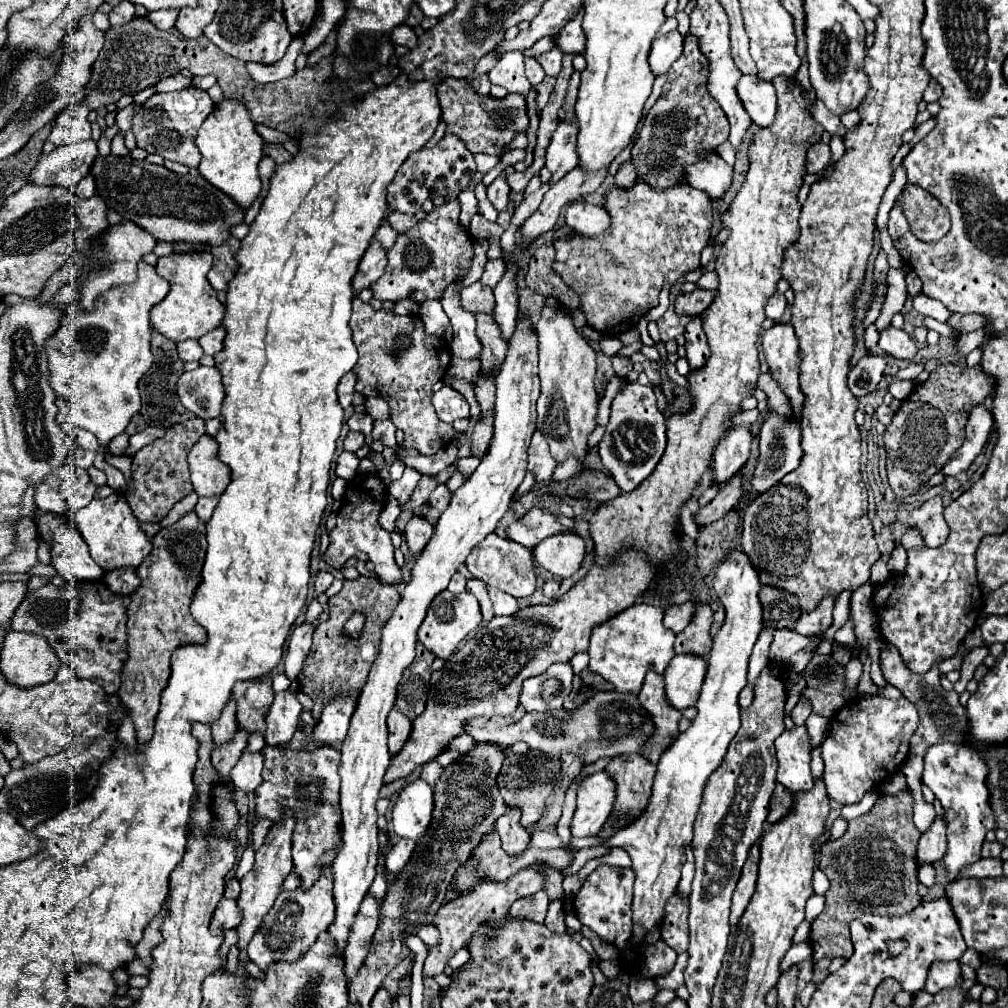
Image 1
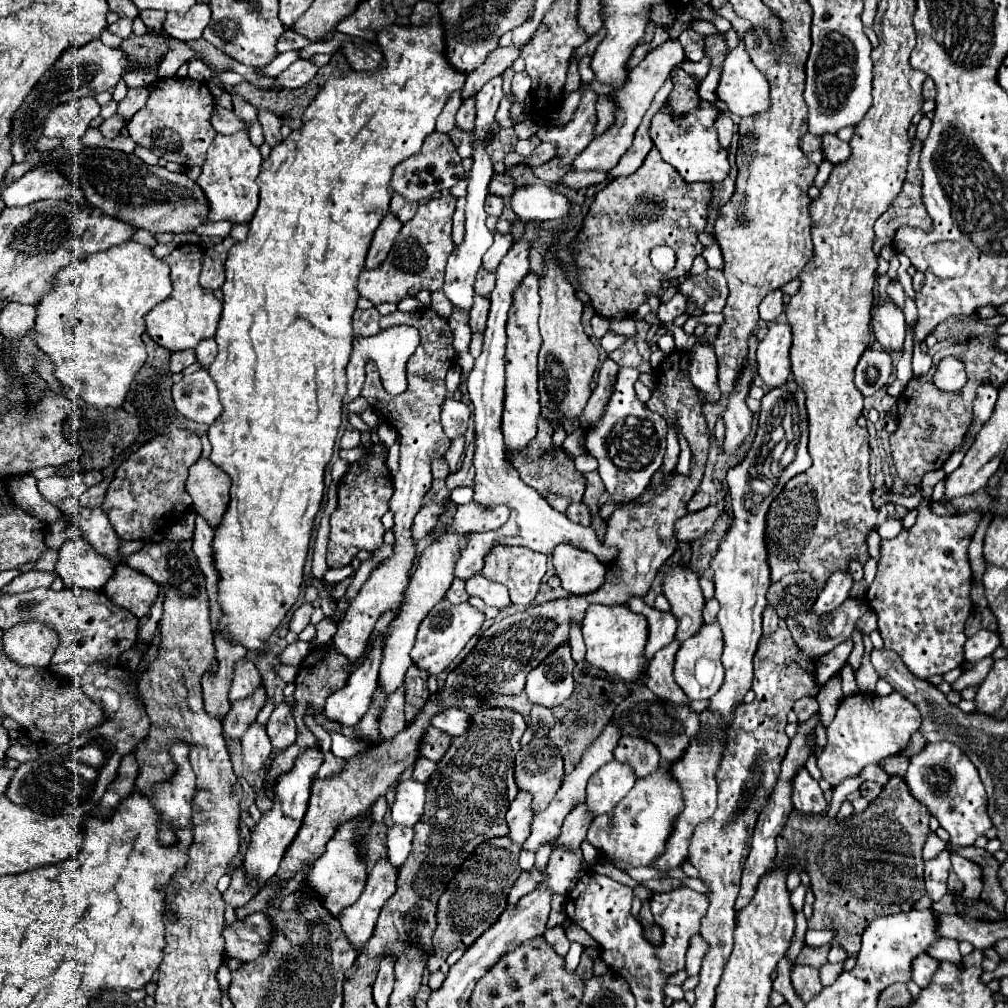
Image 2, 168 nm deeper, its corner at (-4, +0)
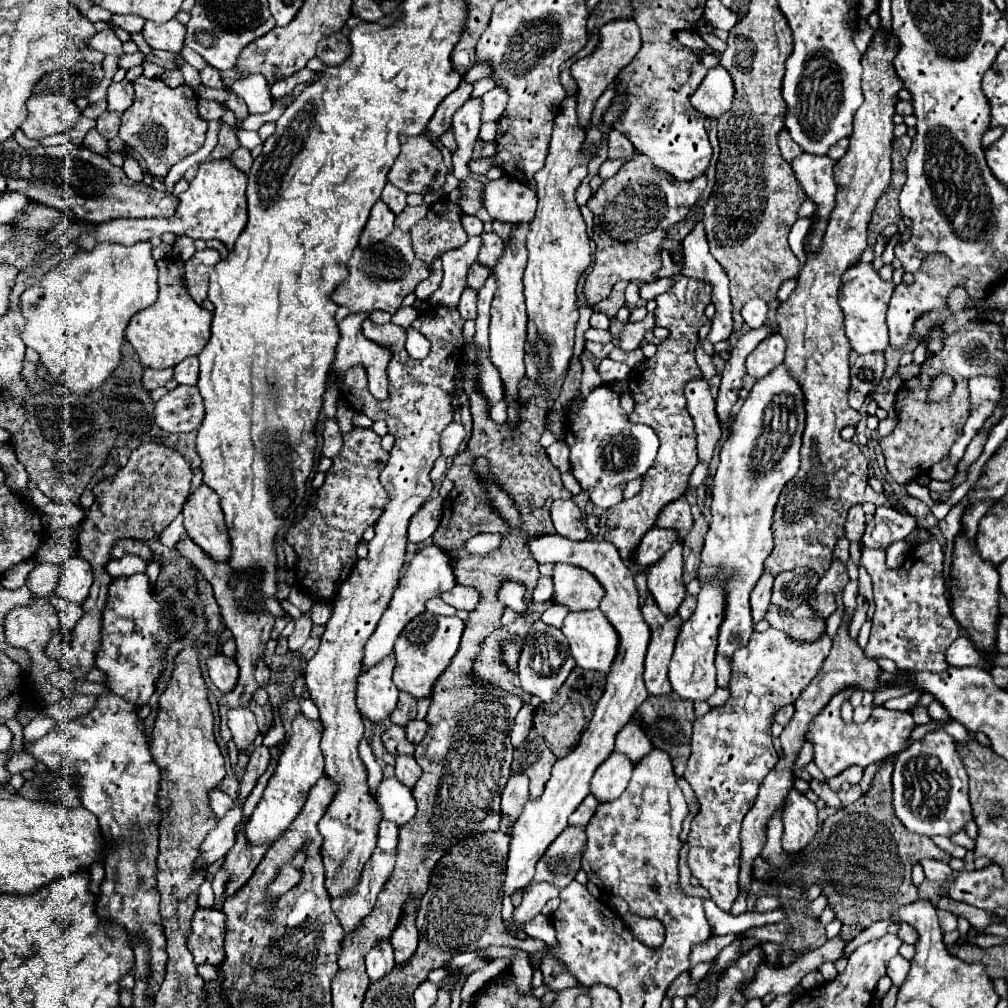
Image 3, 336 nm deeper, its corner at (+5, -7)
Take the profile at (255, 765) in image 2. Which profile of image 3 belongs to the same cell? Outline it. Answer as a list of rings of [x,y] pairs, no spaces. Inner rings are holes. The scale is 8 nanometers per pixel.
[[[237,706],[227,712],[227,718],[229,718],[229,730],[233,732],[233,742],[239,748],[251,746],[257,736],[255,714],[247,706]]]

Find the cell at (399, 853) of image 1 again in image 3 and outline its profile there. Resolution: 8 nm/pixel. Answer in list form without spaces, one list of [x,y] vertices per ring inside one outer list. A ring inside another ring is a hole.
[[[381,820],[381,822],[379,822],[377,848],[383,850],[383,852],[391,852],[391,854],[395,854],[395,850],[397,850],[397,834],[399,834],[399,828],[393,826],[393,822],[385,822],[385,820]]]

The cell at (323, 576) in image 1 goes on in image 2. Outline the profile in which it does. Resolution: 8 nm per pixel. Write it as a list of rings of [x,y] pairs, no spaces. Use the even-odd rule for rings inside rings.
[[[304,603],[304,605],[300,605],[300,607],[294,611],[294,615],[292,615],[290,631],[300,633],[300,631],[310,623],[310,615],[312,615],[312,611],[314,611],[312,603]]]

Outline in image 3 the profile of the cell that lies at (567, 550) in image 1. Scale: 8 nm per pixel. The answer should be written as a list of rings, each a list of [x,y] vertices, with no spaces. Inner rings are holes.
[[[555,564],[555,592],[553,602],[567,606],[569,610],[593,610],[599,608],[603,598],[603,586],[587,570],[571,564]]]

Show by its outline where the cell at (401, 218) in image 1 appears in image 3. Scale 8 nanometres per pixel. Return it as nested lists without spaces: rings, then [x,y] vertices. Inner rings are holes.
[[[387,182],[385,184],[385,188],[383,188],[383,194],[381,194],[381,200],[395,212],[395,214],[399,214],[407,204],[405,204],[405,192],[403,190],[397,190],[391,182]]]

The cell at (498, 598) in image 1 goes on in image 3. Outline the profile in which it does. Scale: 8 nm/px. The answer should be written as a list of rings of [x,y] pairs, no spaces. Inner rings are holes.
[[[455,586],[453,590],[441,594],[443,602],[451,604],[457,610],[473,610],[479,602],[479,592],[475,588],[467,588],[467,586]]]

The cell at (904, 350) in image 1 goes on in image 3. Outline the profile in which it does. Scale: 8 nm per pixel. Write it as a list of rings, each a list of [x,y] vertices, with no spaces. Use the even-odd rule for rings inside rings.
[[[857,262],[845,274],[841,276],[841,294],[839,294],[839,306],[845,316],[845,334],[851,342],[851,348],[857,354],[867,354],[867,352],[883,352],[889,344],[889,330],[885,322],[887,306],[893,294],[895,284],[885,282],[879,278],[879,274],[873,270],[871,264]]]

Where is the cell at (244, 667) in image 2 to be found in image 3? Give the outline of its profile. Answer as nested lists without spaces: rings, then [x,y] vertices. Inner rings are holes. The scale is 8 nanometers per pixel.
[[[217,654],[207,660],[207,670],[211,682],[221,690],[221,692],[231,692],[237,684],[239,678],[239,668],[233,658],[227,658],[223,654]]]

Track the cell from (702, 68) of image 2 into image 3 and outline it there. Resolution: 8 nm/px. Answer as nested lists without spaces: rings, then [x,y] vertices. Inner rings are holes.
[[[611,130],[611,134],[609,134],[609,158],[621,158],[621,156],[629,156],[633,152],[635,152],[633,144],[621,132]]]

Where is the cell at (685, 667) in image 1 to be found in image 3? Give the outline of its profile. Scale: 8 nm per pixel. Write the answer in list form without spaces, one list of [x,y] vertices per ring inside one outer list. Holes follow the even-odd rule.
[[[717,580],[701,582],[701,590],[697,596],[697,608],[691,614],[691,618],[683,622],[679,636],[677,636],[673,658],[669,664],[669,682],[673,690],[685,700],[693,700],[693,702],[707,700],[717,688],[713,658],[715,658],[717,634],[719,634],[719,626],[723,618],[725,618],[725,592],[721,590],[719,582]]]

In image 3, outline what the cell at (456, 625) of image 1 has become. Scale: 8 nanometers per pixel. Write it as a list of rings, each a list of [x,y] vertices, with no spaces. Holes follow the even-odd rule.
[[[419,614],[405,626],[401,632],[401,638],[397,638],[395,656],[397,666],[393,672],[393,682],[401,692],[407,692],[415,696],[417,700],[431,698],[433,682],[445,672],[449,662],[453,660],[453,654],[457,654],[461,634],[463,634],[465,622],[457,616],[437,616],[437,614]]]

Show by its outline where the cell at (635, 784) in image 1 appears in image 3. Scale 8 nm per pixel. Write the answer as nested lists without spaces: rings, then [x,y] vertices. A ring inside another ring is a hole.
[[[635,712],[631,722],[627,722],[617,734],[615,750],[621,754],[627,754],[633,762],[639,762],[645,754],[651,752],[651,746],[653,744],[649,742],[649,738],[645,738],[645,732],[641,730],[641,726],[637,726],[637,712]]]

